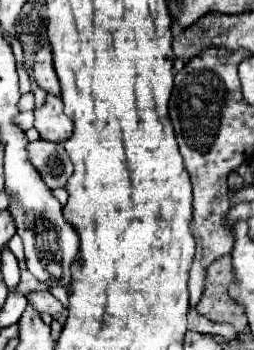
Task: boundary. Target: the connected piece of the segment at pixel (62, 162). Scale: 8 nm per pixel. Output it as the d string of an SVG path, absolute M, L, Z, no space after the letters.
M39 139L29 143L29 149L31 149L31 161L35 161L35 167L39 169L43 181L47 181L51 189L65 187L69 175L73 173L73 165L63 145Z

